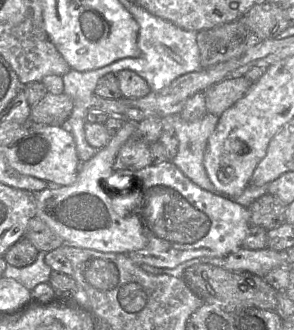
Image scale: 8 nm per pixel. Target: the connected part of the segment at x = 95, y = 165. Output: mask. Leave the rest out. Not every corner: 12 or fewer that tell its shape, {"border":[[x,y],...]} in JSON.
{"border":[[139,122],[81,162],[72,185],[35,194],[64,244],[105,253],[147,245],[137,212],[119,215],[106,180]]}

